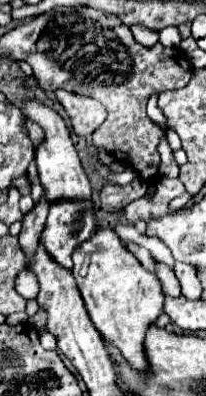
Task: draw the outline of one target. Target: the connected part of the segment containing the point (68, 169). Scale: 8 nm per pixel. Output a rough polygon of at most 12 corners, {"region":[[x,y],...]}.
{"region":[[21,101],[45,131],[35,147],[47,199],[93,193],[69,129],[55,109]]}

